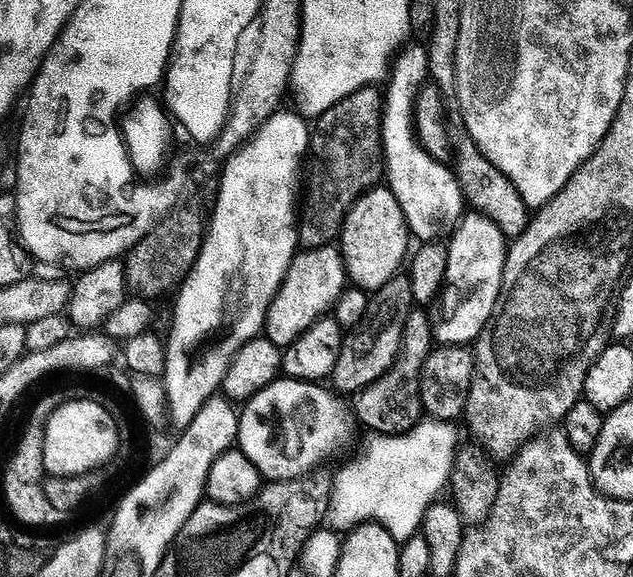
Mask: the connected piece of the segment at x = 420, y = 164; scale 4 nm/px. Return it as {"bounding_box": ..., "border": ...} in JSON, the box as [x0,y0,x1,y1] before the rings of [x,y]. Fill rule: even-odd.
{"bounding_box":[382,44,464,243],"border":[[[411,44],[403,48],[393,62],[388,84],[384,89],[384,112],[382,114],[382,150],[386,152],[385,180],[394,192],[404,211],[406,226],[415,238],[422,243],[438,243],[449,238],[464,216],[464,198],[455,170],[449,164],[442,164],[432,157],[418,140],[415,132],[415,109],[421,91],[431,80],[430,55],[425,48]]]}

